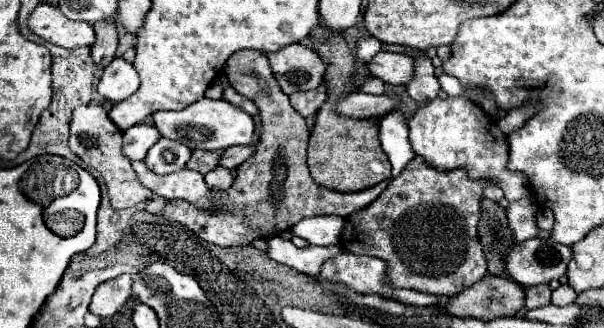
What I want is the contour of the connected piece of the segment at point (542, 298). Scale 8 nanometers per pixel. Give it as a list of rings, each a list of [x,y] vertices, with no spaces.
[[[546,284],[526,288],[526,308],[528,310],[534,310],[534,308],[548,306],[550,304],[550,294],[552,294],[552,290]]]

